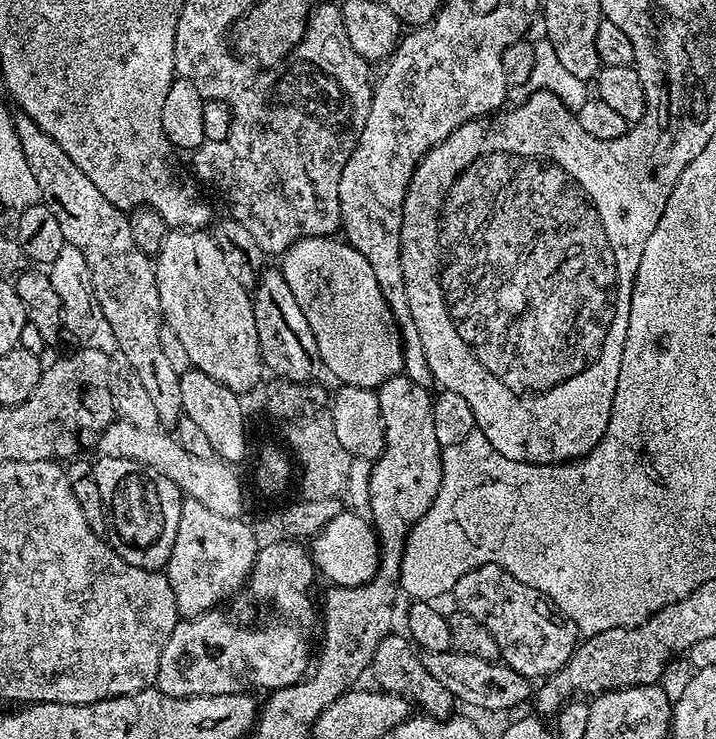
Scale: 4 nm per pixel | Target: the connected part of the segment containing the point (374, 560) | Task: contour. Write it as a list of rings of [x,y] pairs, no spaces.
[[[342,510],[330,520],[322,531],[317,532],[310,542],[310,555],[317,571],[330,580],[335,587],[356,588],[376,576],[380,563],[379,540],[371,523],[352,510]]]

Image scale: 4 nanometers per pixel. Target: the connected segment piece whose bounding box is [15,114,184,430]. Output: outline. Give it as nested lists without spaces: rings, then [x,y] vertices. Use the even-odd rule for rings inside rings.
[[[23,114],[17,115],[15,122],[22,152],[30,162],[30,170],[34,170],[34,178],[38,178],[41,201],[58,218],[64,243],[78,246],[82,258],[86,258],[86,266],[90,266],[94,294],[104,315],[104,324],[116,339],[115,347],[126,354],[126,362],[134,366],[134,374],[138,374],[150,393],[161,425],[168,430],[175,429],[184,415],[182,386],[180,373],[170,366],[162,351],[162,317],[153,257],[138,250],[138,242],[134,242],[130,235],[128,212],[106,202],[106,194],[102,194],[102,190],[98,190],[98,186],[94,186],[78,166],[74,166],[74,158],[70,158],[70,154],[66,154],[66,150],[46,134],[46,130]]]

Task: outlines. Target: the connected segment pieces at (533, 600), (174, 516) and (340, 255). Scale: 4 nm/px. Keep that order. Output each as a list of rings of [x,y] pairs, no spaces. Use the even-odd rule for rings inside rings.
[[[483,564],[471,568],[458,578],[454,589],[455,607],[478,618],[498,642],[500,660],[509,664],[518,674],[529,678],[547,678],[557,672],[572,657],[578,643],[574,622],[570,622],[534,586],[518,582],[514,574],[496,564]]]
[[[100,456],[92,465],[91,483],[96,483],[96,492],[104,503],[104,512],[112,519],[112,549],[120,555],[130,566],[138,566],[142,570],[158,572],[168,567],[168,559],[174,550],[174,538],[178,538],[178,522],[180,521],[180,506],[182,493],[180,487],[166,474],[139,464],[130,458],[110,458]]]
[[[311,236],[288,247],[282,257],[282,271],[298,306],[302,306],[302,314],[306,314],[306,322],[310,322],[310,330],[314,330],[323,367],[327,371],[329,368],[340,384],[376,390],[391,376],[403,373],[404,345],[396,319],[382,296],[382,286],[378,286],[373,267],[362,258],[362,254],[358,254],[358,250],[340,238]]]

